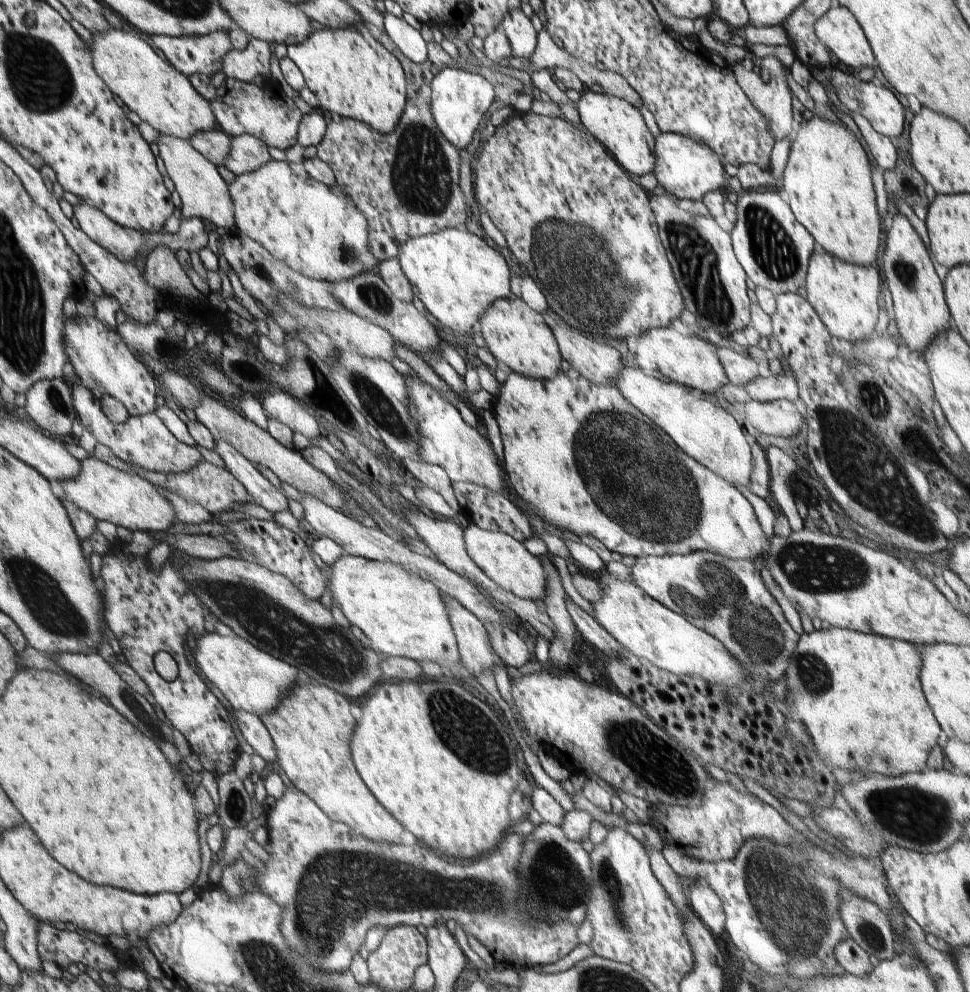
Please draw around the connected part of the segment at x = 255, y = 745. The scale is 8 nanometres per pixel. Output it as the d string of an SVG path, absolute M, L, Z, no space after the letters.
M233 710L235 716L235 724L241 732L241 736L245 738L245 742L255 750L255 754L259 754L267 764L275 764L277 760L277 752L273 746L273 740L267 732L267 728L263 726L261 718L243 710Z

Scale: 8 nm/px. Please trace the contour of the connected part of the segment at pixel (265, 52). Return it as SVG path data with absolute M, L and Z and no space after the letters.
M249 38L245 50L229 50L225 56L221 56L219 78L231 78L245 84L251 84L255 76L269 78L269 58L269 44L257 38Z

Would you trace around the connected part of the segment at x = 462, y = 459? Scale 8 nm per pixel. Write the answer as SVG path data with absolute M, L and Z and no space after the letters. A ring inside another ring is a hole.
M411 372L411 376L405 374L405 388L409 390L409 416L413 418L419 434L419 450L417 460L425 464L437 464L445 470L451 482L469 482L485 486L491 492L501 494L505 490L503 484L503 472L497 464L497 458L493 454L493 448L483 434L483 430L469 428L459 412L437 394L437 386L427 384L423 378Z

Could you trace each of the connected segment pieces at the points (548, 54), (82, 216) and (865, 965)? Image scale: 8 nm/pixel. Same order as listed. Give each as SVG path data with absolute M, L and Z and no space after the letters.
M541 30L539 34L537 34L537 48L535 48L535 54L533 54L533 66L537 68L537 70L543 70L543 68L563 68L563 70L569 70L569 72L573 72L575 76L579 76L581 80L583 80L583 84L585 84L585 90L589 90L593 84L597 84L597 86L601 86L601 90L603 90L603 94L609 94L609 96L617 96L617 98L623 98L623 100L627 100L627 104L631 104L631 106L635 106L639 112L641 112L641 118L643 118L643 124L645 124L645 128L651 132L651 136L653 138L657 138L659 134L661 134L661 130L657 128L657 124L655 124L655 120L653 120L653 116L649 114L649 112L645 112L645 108L643 108L643 104L641 104L641 100L639 100L639 96L637 96L637 92L627 84L627 80L623 80L619 74L615 74L615 72L603 72L603 70L599 70L597 66L593 66L593 64L587 64L587 62L583 62L581 58L575 58L575 56L571 56L561 44L557 44L545 30Z
M79 202L77 206L73 206L73 216L77 220L77 224L81 226L81 230L93 240L97 242L101 248L113 252L117 258L121 258L123 262L127 260L137 260L137 256L143 256L147 258L149 250L153 250L155 246L169 246L171 250L185 250L185 252L191 252L191 250L201 250L205 246L209 246L213 242L213 236L207 236L205 234L205 228L203 228L203 218L189 218L189 220L183 220L179 218L181 226L179 226L179 232L175 234L167 234L167 232L159 232L159 234L143 234L139 230L131 230L131 228L123 228L121 224L117 224L115 220L111 220L109 216L105 216L101 210L89 206L89 204L83 204Z
M841 938L839 942L833 944L831 948L833 960L839 964L839 968L843 972L857 976L865 976L865 972L869 972L871 964L869 964L869 954L865 950L861 950L851 938Z

